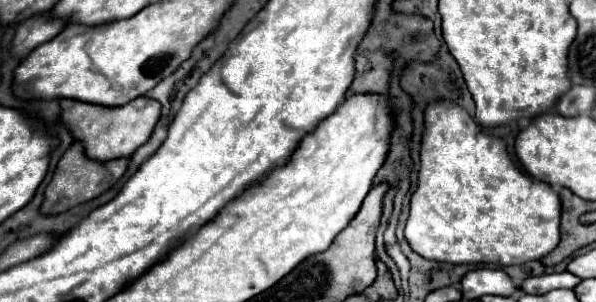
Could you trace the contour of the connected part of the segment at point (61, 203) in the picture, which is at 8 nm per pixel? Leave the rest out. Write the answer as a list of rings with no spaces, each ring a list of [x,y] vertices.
[[[75,141],[59,159],[57,169],[53,173],[51,183],[45,189],[45,199],[41,203],[41,213],[43,215],[59,215],[63,211],[69,211],[71,207],[91,201],[95,197],[99,197],[103,191],[111,189],[127,171],[127,159],[113,159],[103,163],[103,167],[93,167],[93,161],[85,157],[83,153],[83,145],[79,141]]]

